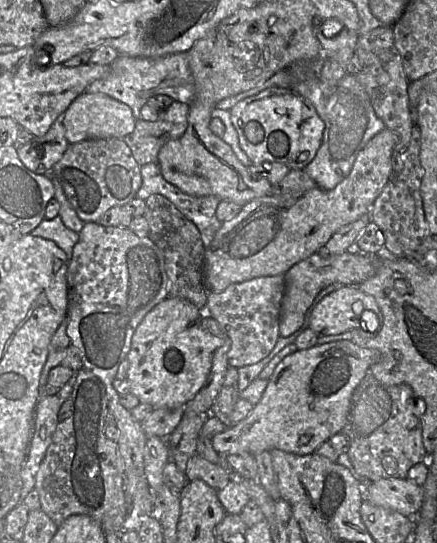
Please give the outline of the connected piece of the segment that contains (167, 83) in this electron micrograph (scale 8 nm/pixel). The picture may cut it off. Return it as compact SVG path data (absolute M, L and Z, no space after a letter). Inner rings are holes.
M188 52L174 53L158 58L118 55L111 64L110 73L92 82L87 93L104 93L127 104L136 119L141 119L141 108L157 94L170 96L174 101L190 104L195 96L195 84L188 62Z

